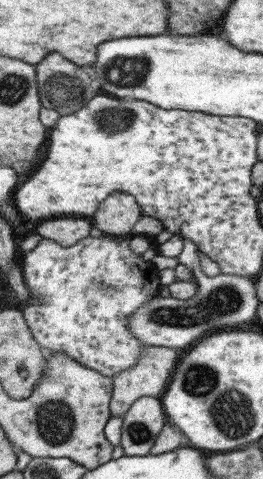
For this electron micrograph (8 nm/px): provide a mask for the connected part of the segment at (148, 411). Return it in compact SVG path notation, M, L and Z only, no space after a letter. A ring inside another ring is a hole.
M141 396L136 399L122 415L119 445L123 448L123 456L148 455L149 448L153 445L166 419L159 397Z

